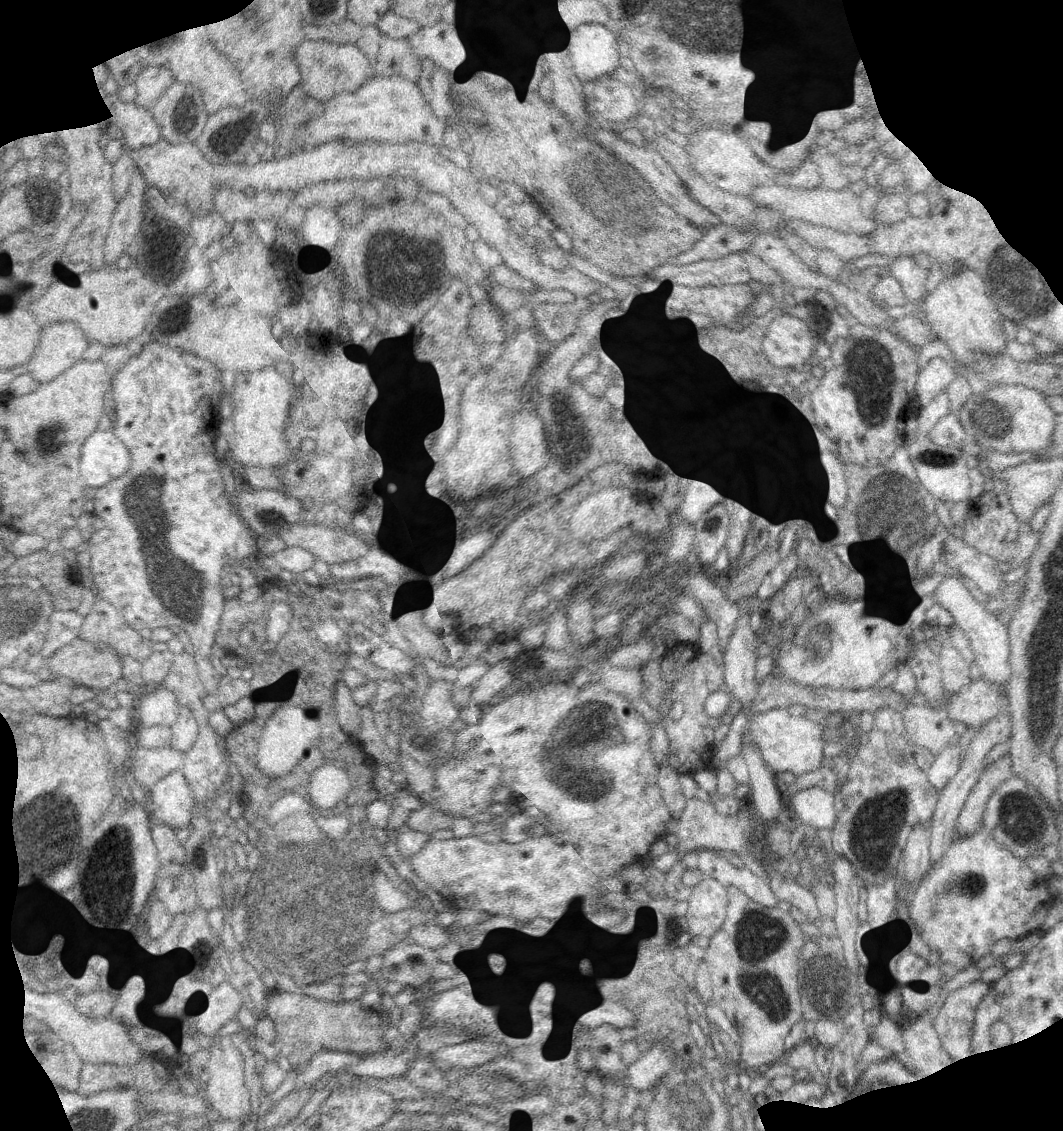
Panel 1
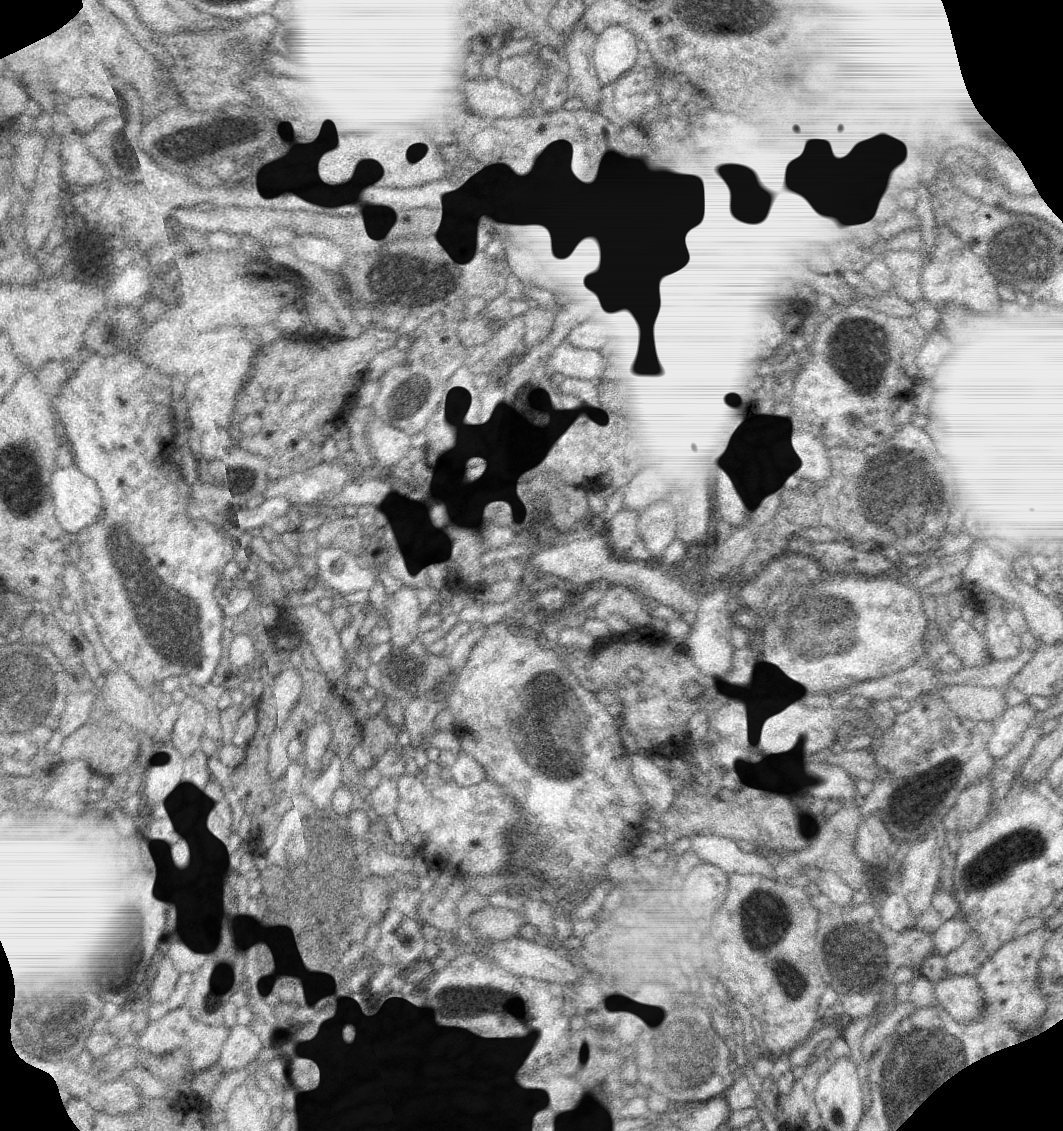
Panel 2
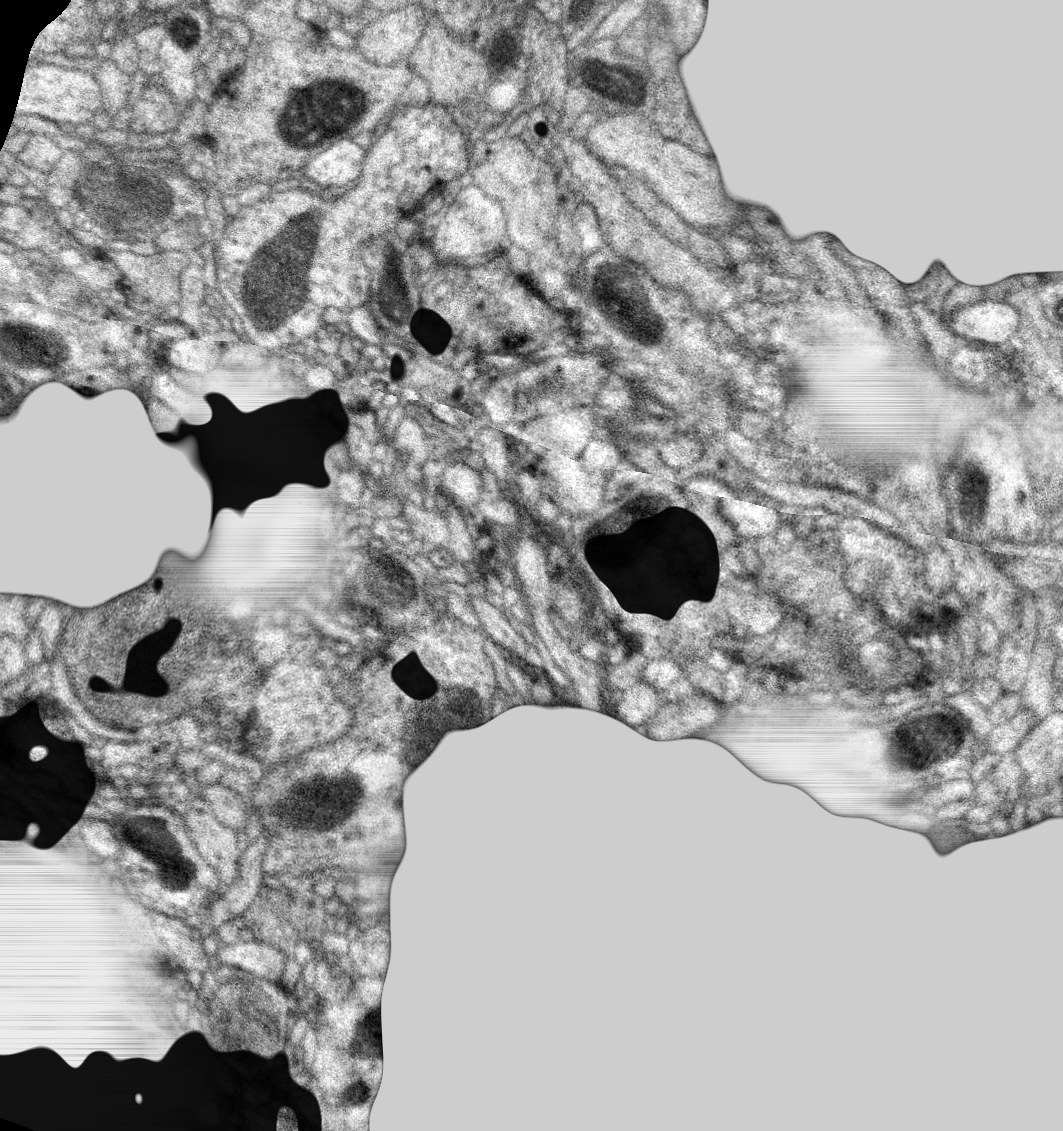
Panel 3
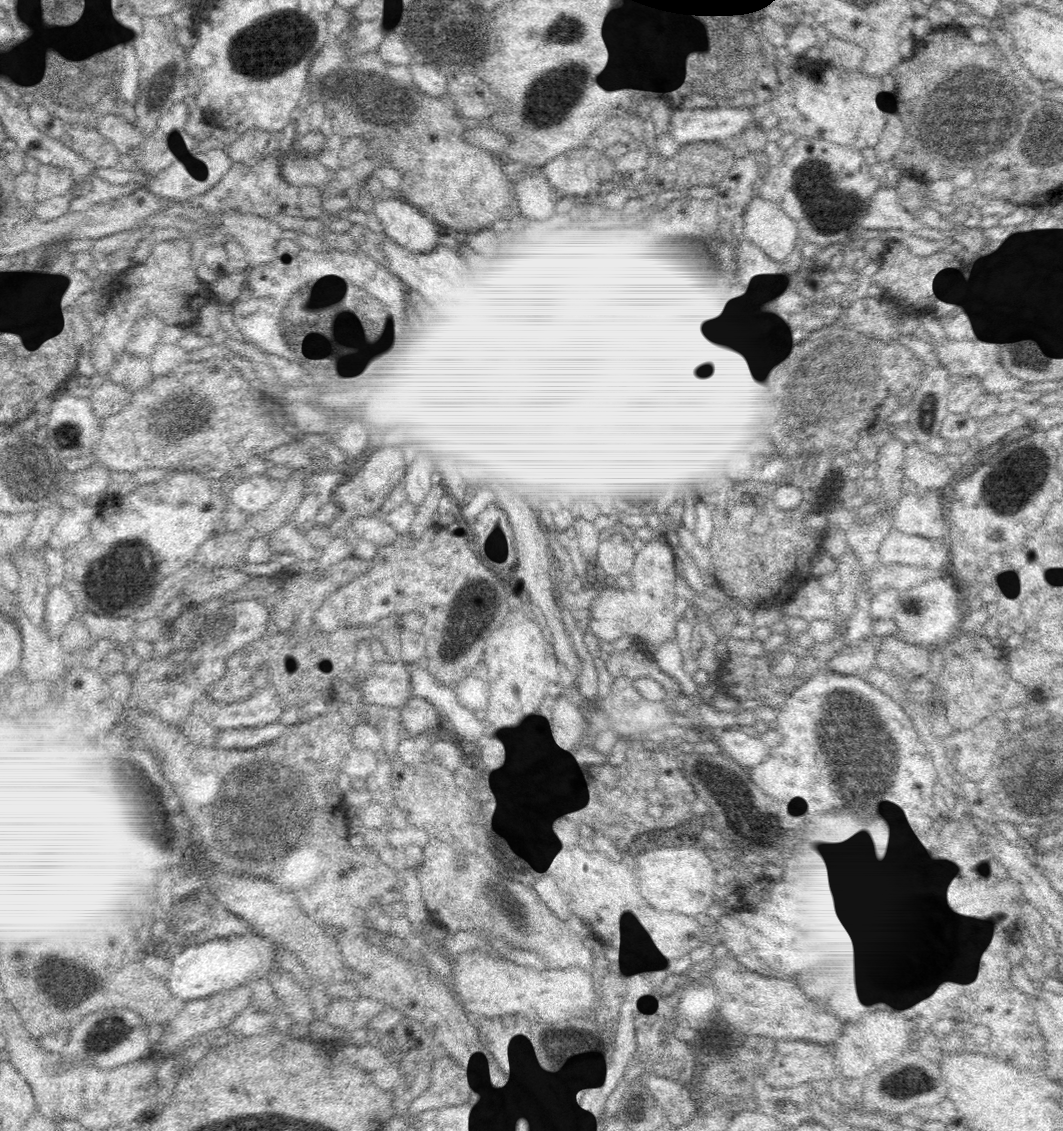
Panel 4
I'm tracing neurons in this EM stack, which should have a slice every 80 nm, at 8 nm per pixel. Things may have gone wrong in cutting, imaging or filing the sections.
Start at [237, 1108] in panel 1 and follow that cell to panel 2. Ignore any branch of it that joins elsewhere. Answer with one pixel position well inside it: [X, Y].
[248, 1111]

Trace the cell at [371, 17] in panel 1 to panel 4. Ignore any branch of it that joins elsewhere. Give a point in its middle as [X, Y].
[449, 1084]

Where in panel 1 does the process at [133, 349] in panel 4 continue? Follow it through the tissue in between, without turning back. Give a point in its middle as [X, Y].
[988, 640]

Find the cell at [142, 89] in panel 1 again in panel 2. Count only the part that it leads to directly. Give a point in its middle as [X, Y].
[84, 112]

